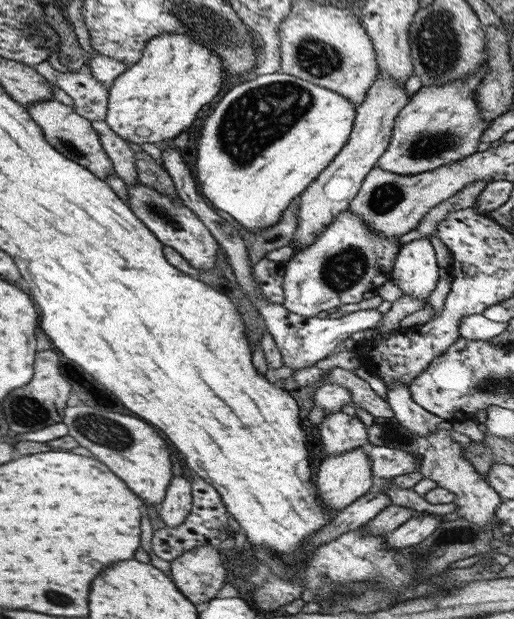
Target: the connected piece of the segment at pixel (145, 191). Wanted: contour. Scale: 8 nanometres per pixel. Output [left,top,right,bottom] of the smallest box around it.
[126,181,218,271]

